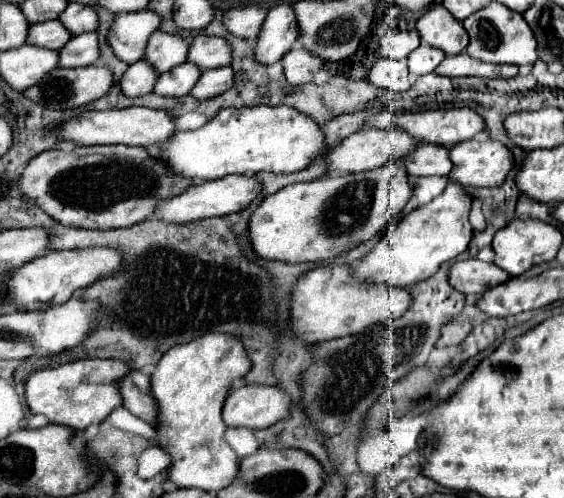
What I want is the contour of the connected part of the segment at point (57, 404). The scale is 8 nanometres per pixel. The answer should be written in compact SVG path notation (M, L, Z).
M76 360L62 364L58 368L38 370L26 382L26 404L34 414L44 414L56 424L68 426L72 430L84 430L90 424L104 422L110 412L122 406L122 394L118 392L118 382L130 372L128 364L122 360Z

